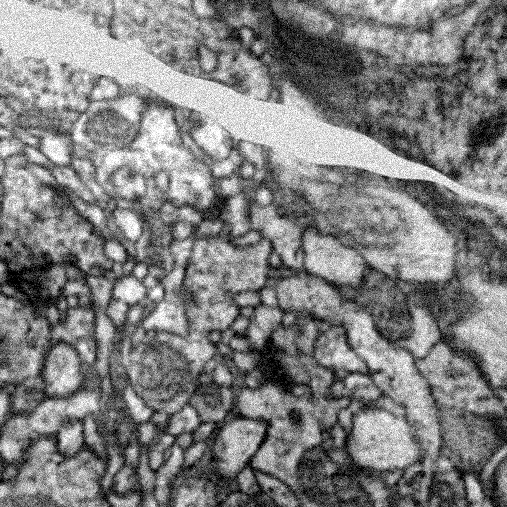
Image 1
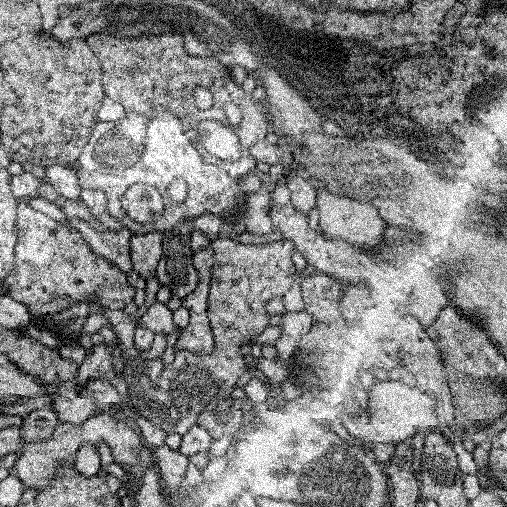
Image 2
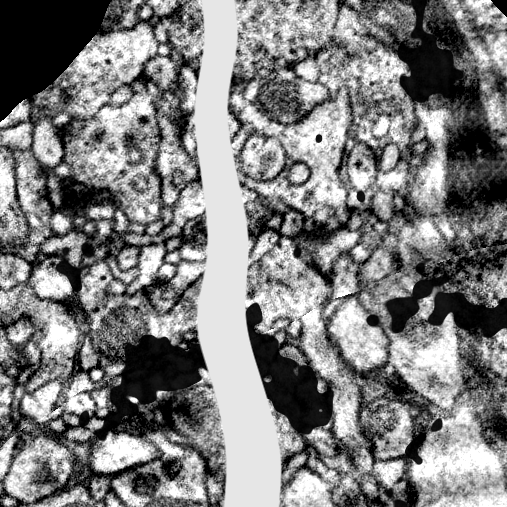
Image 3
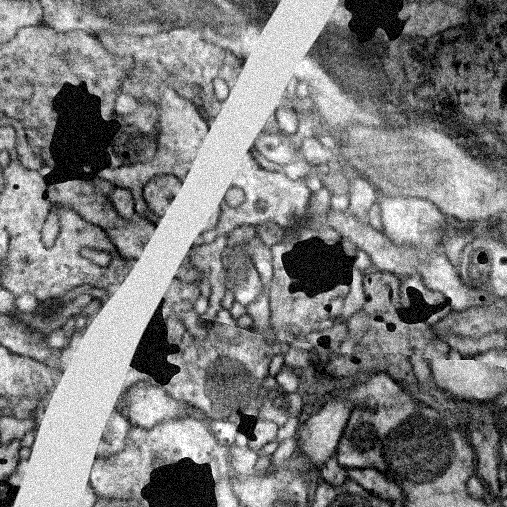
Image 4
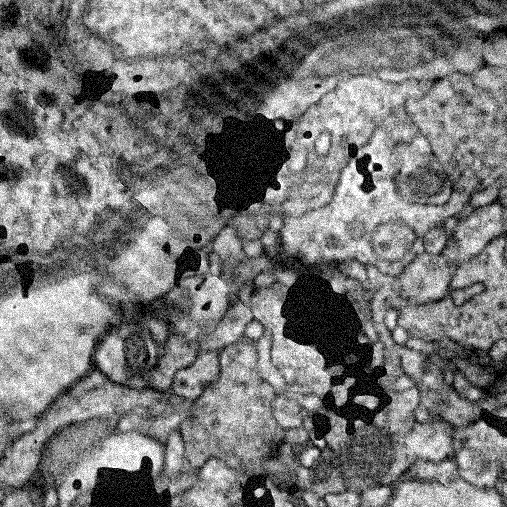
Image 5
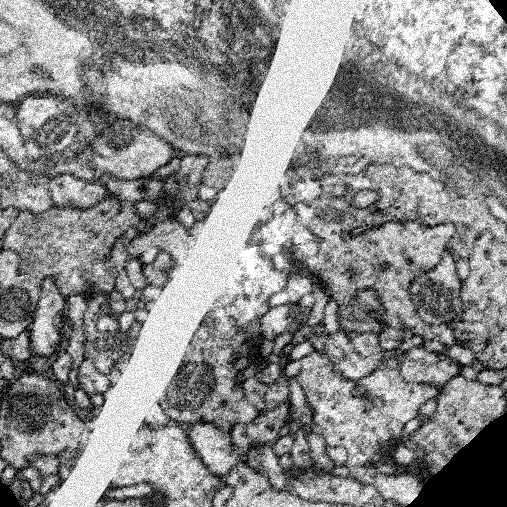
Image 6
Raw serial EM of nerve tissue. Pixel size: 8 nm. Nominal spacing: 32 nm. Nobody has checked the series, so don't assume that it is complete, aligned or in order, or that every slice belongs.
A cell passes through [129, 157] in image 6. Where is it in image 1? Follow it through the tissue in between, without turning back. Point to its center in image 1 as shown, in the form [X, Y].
[325, 258]

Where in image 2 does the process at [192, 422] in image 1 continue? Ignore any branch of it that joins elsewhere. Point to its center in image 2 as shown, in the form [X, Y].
[197, 440]

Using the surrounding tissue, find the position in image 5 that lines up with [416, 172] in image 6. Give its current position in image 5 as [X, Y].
[334, 90]

